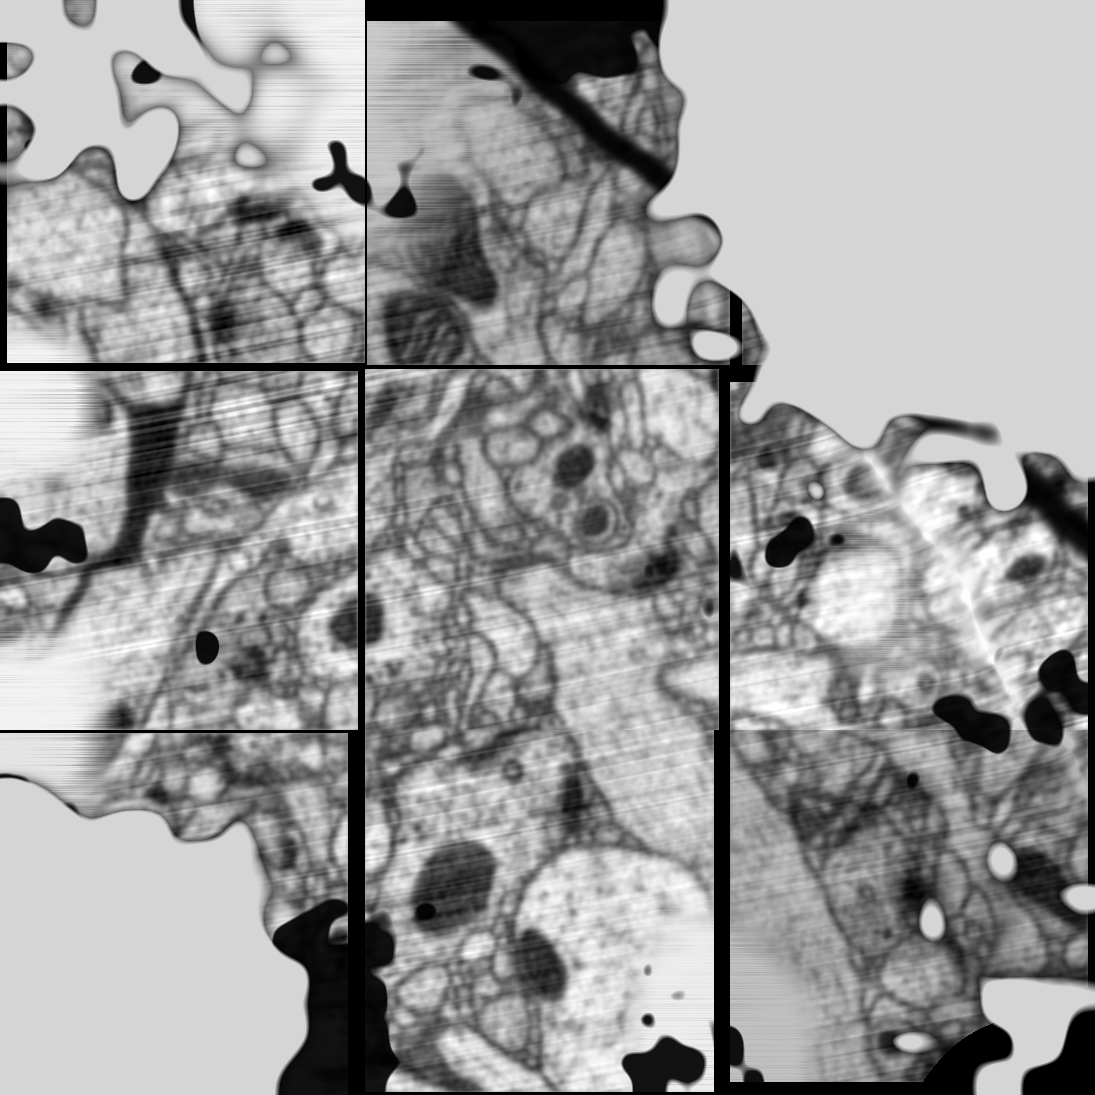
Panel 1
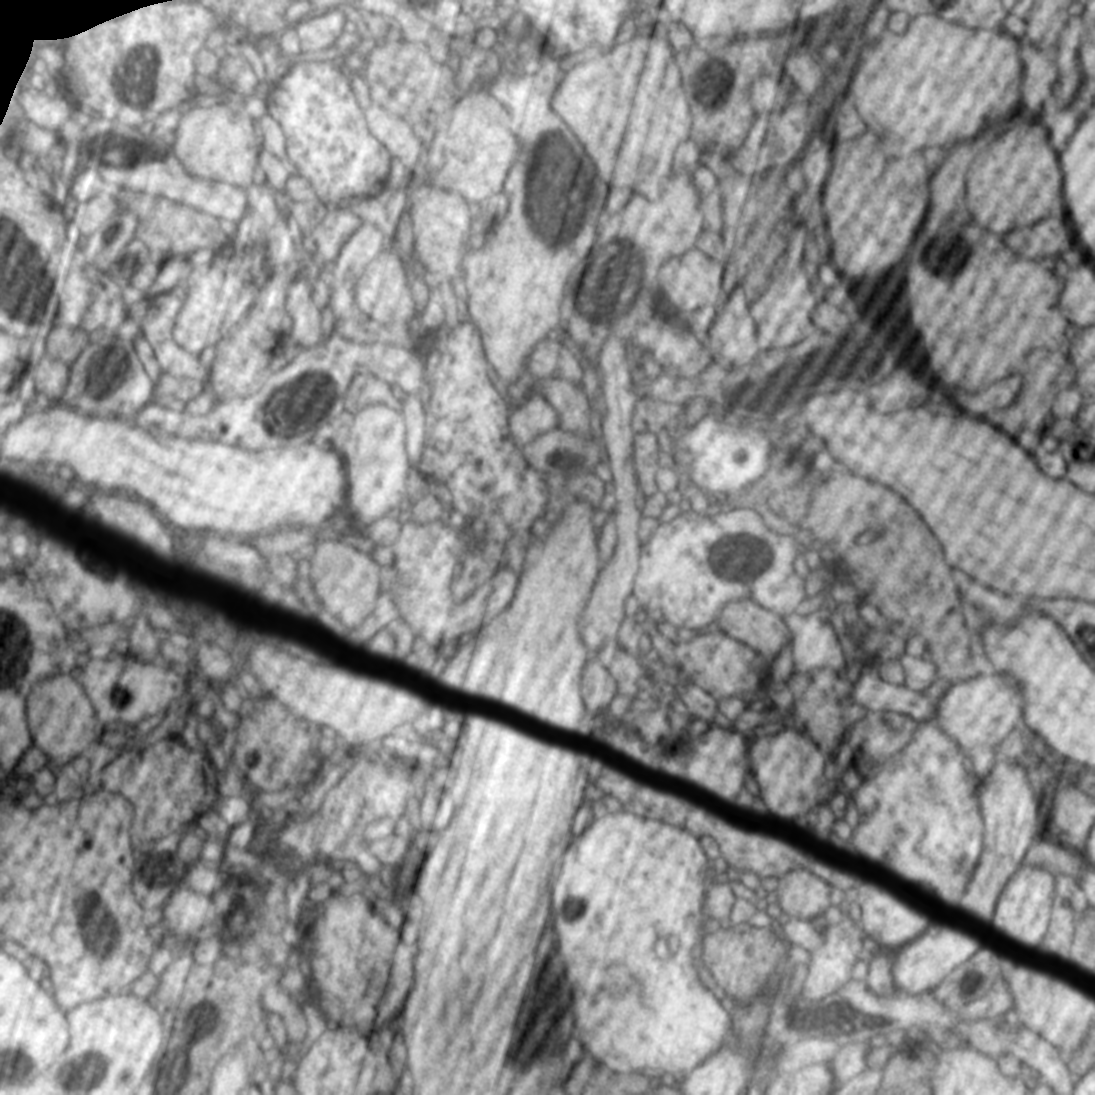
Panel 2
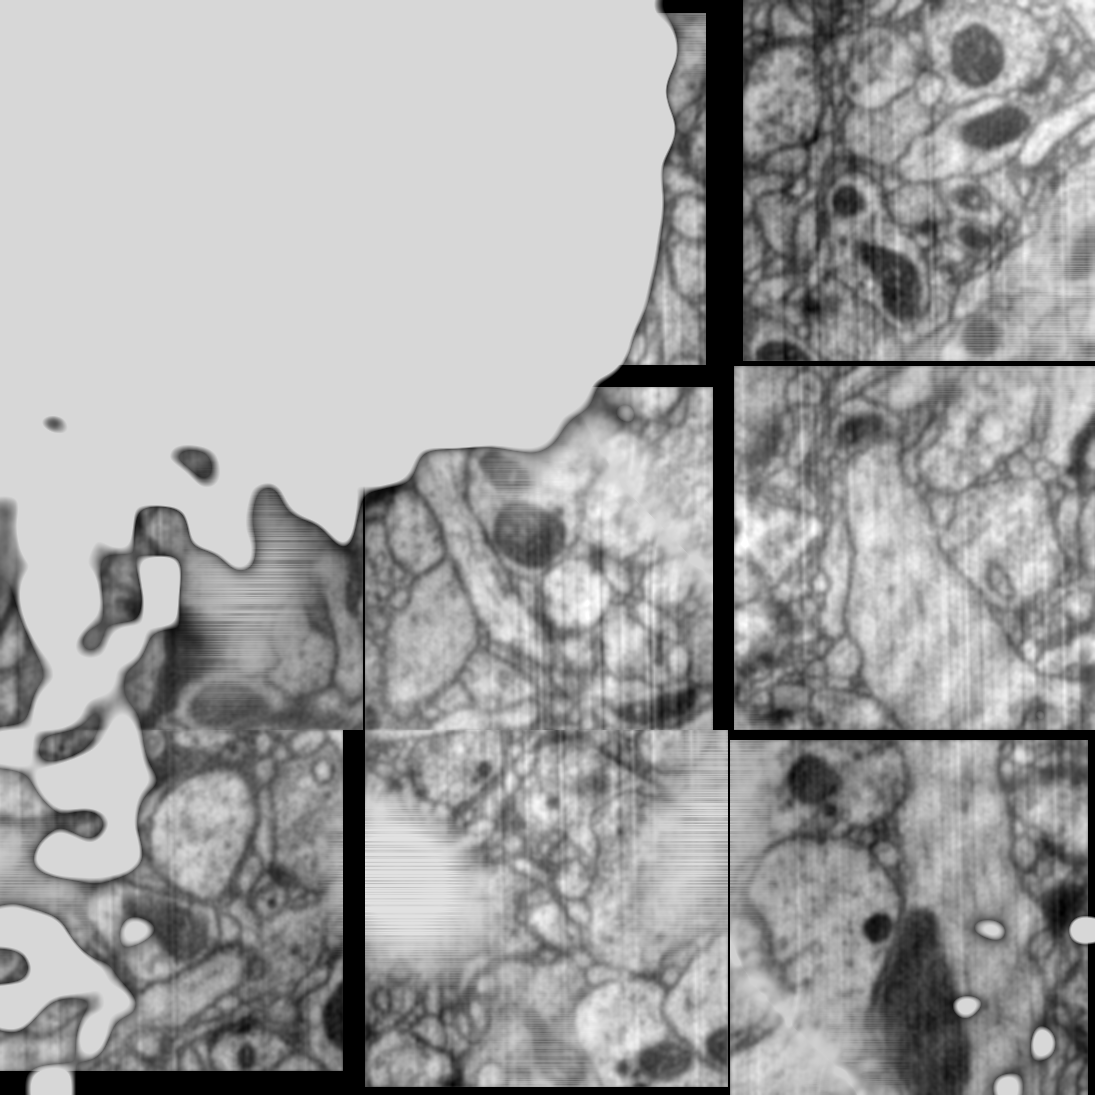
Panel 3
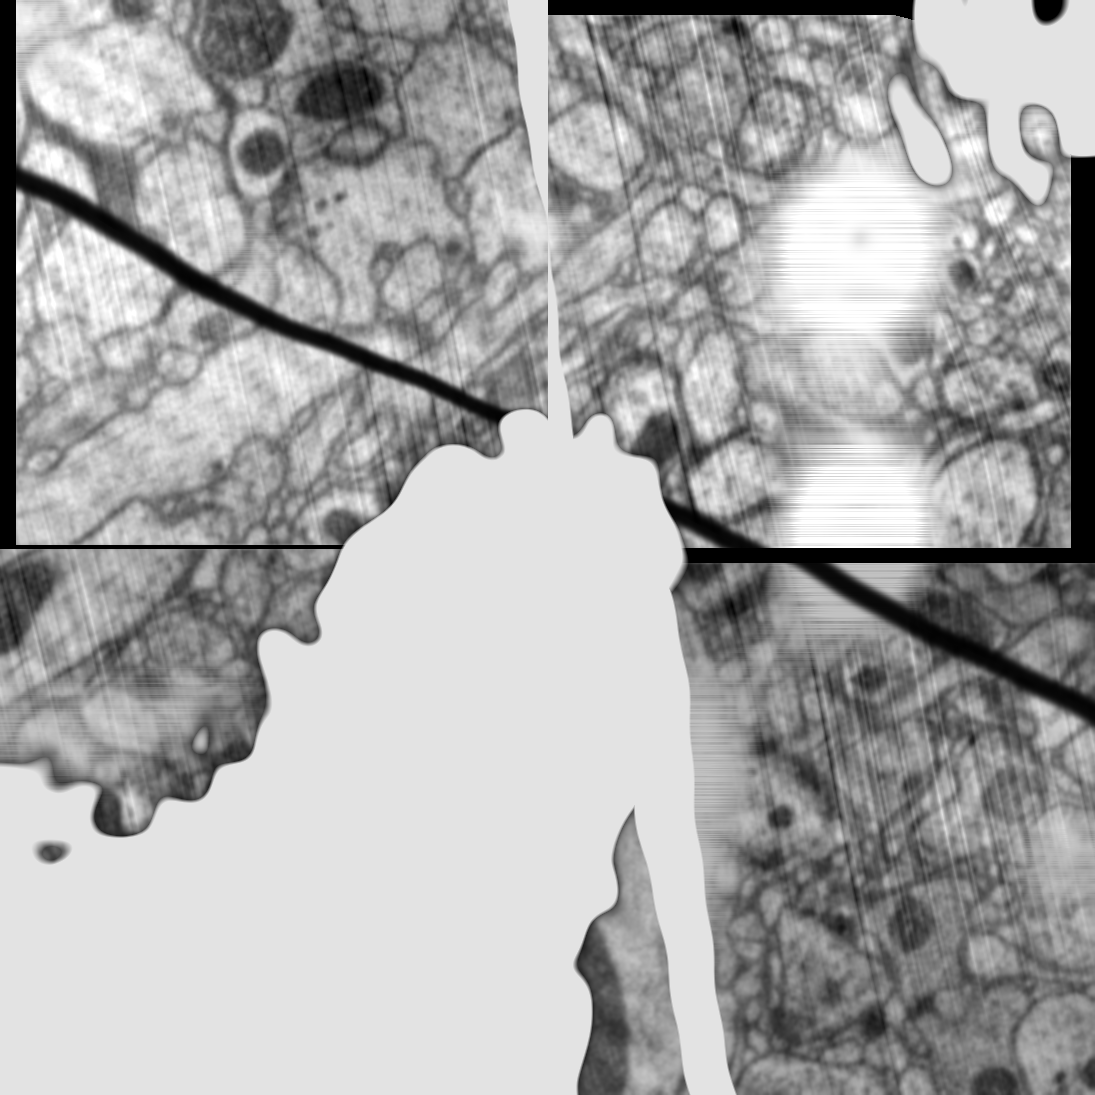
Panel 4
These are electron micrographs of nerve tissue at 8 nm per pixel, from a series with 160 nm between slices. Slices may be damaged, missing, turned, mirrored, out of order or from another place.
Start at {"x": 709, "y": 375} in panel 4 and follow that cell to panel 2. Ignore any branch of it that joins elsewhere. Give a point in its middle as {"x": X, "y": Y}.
{"x": 376, "y": 464}

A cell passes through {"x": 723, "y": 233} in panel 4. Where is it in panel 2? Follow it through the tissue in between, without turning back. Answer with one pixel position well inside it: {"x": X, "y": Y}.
{"x": 355, "y": 254}

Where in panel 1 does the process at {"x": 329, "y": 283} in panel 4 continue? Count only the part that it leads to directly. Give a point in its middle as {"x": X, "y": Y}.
{"x": 244, "y": 417}

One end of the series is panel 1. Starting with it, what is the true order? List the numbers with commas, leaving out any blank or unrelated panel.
1, 2, 3, 4

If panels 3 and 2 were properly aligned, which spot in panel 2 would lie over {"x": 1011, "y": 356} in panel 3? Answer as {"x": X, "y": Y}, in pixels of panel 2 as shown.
{"x": 77, "y": 394}

